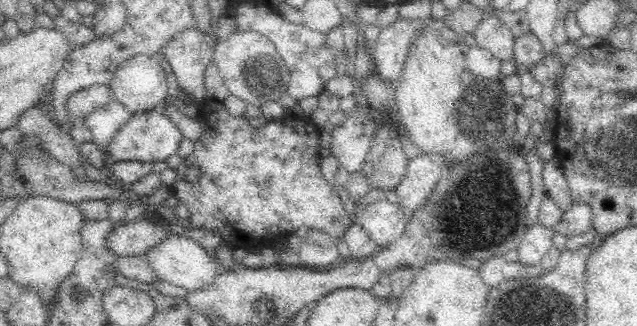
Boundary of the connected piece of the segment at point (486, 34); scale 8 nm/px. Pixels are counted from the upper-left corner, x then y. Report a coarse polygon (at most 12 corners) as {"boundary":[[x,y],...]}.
{"boundary":[[486,16],[474,30],[477,46],[502,63],[514,55],[509,28]]}

